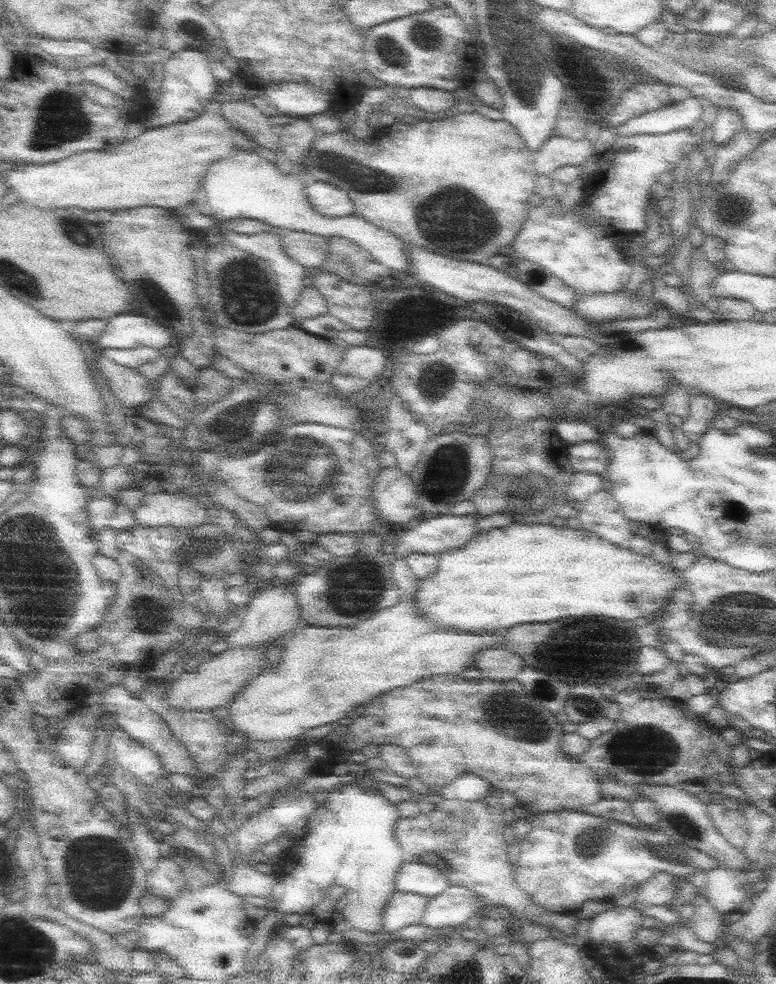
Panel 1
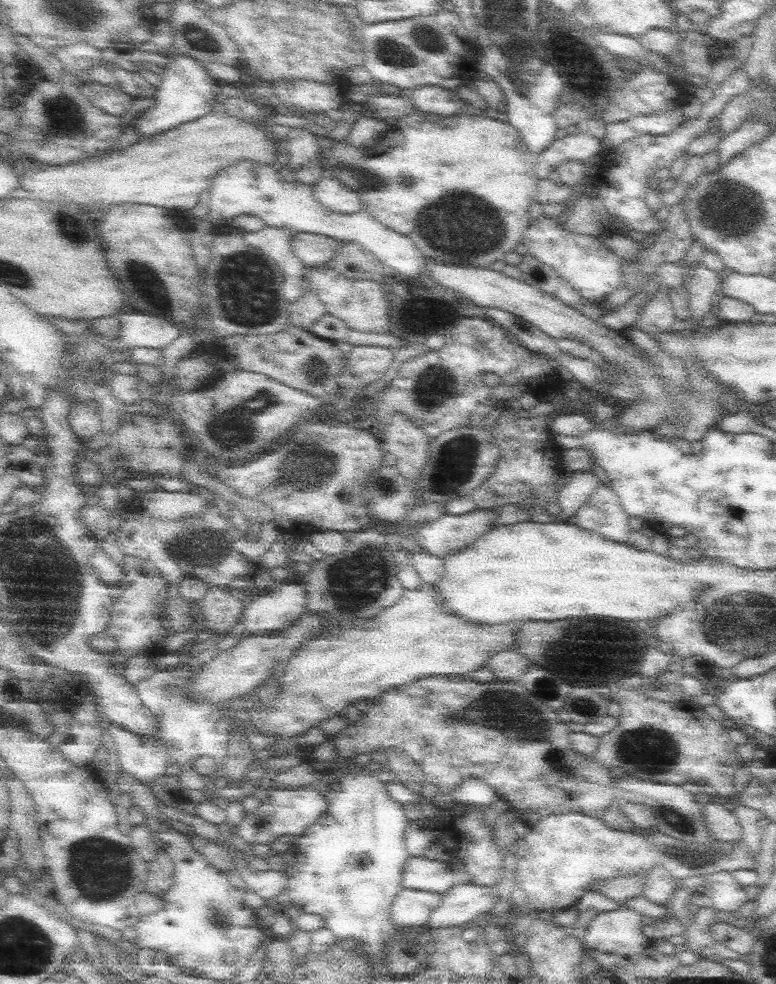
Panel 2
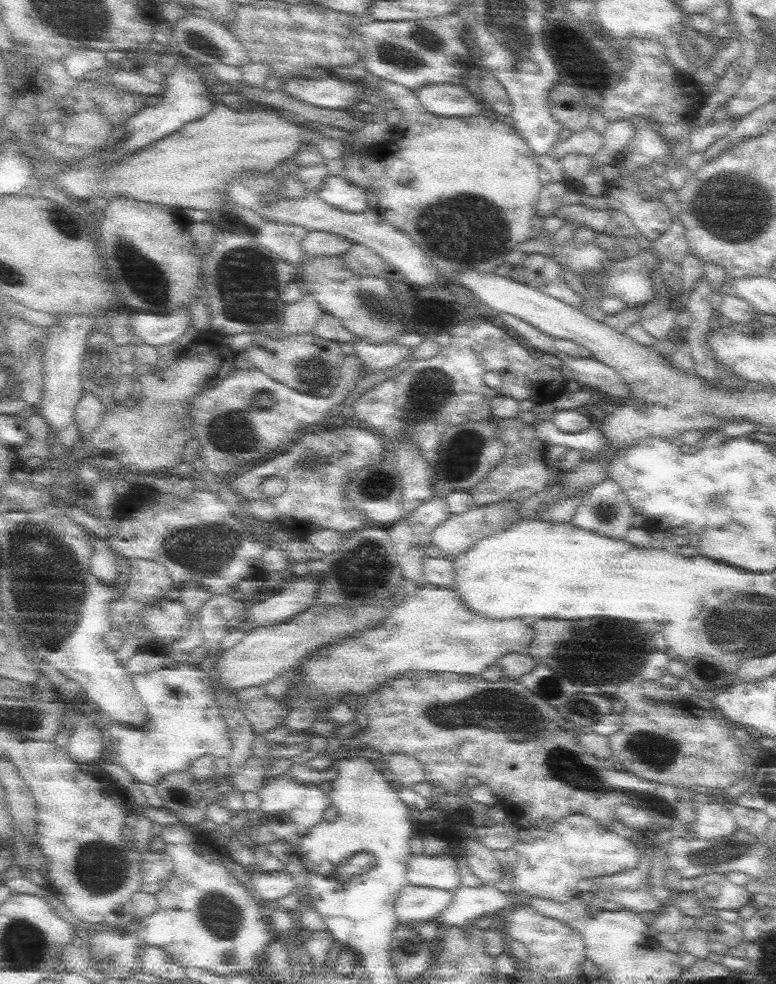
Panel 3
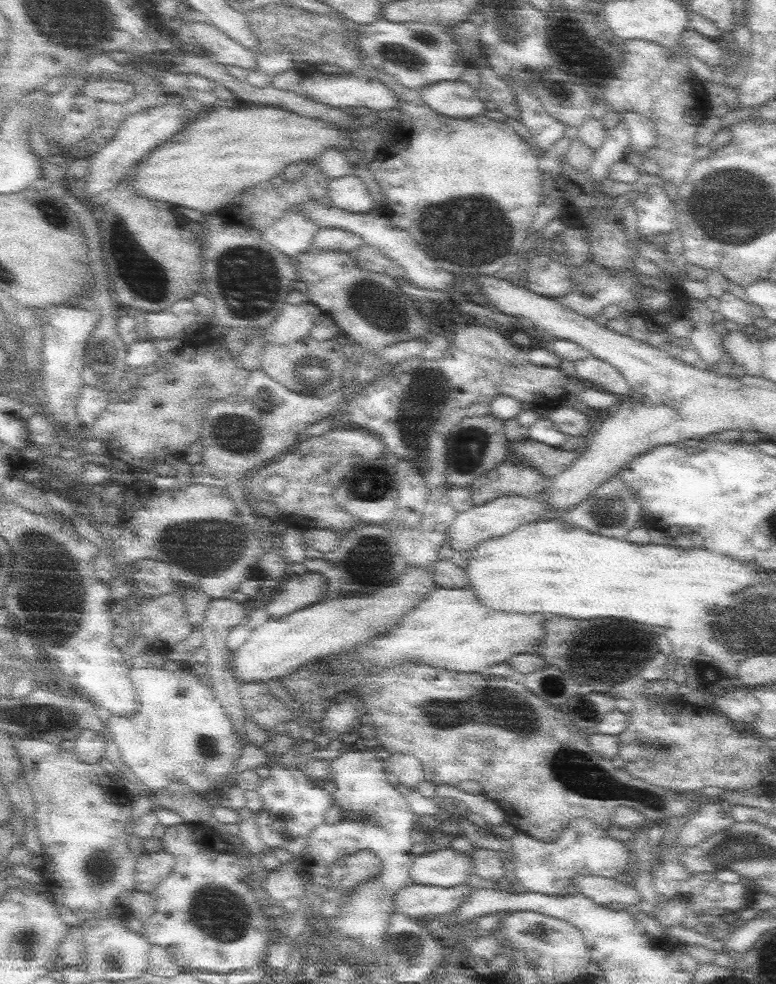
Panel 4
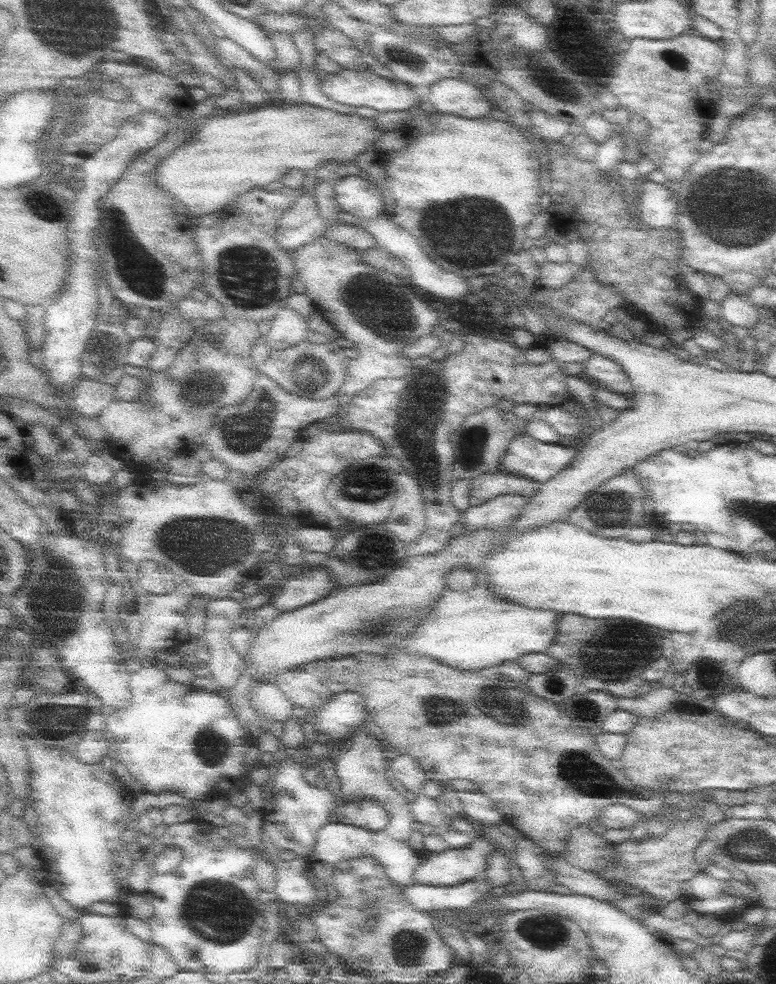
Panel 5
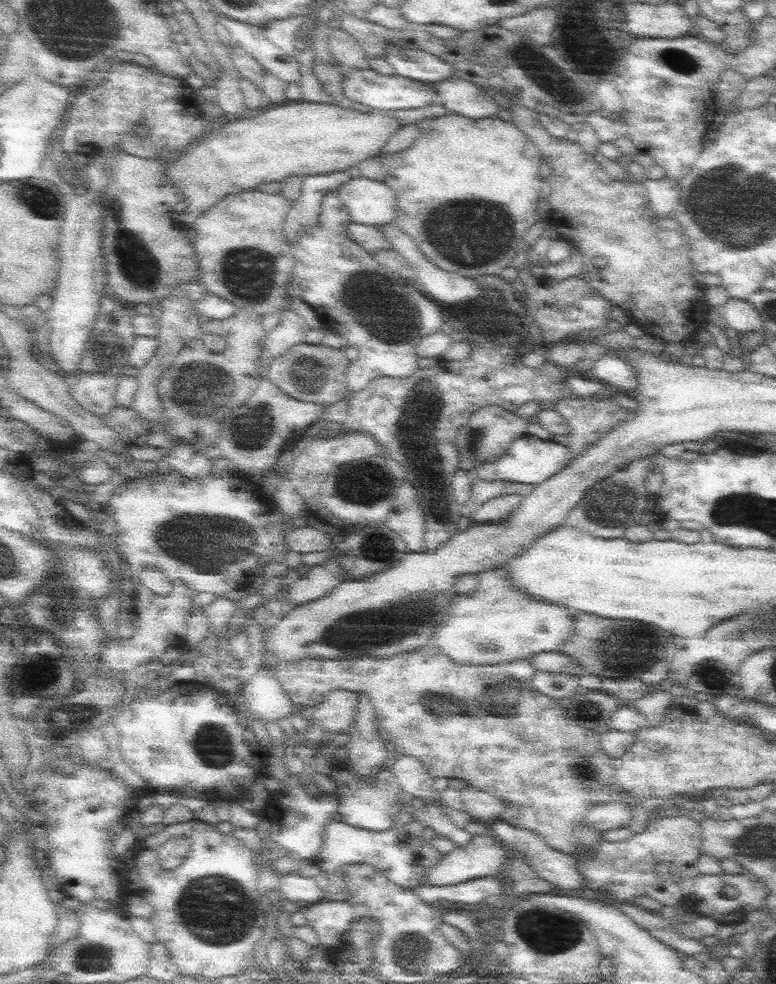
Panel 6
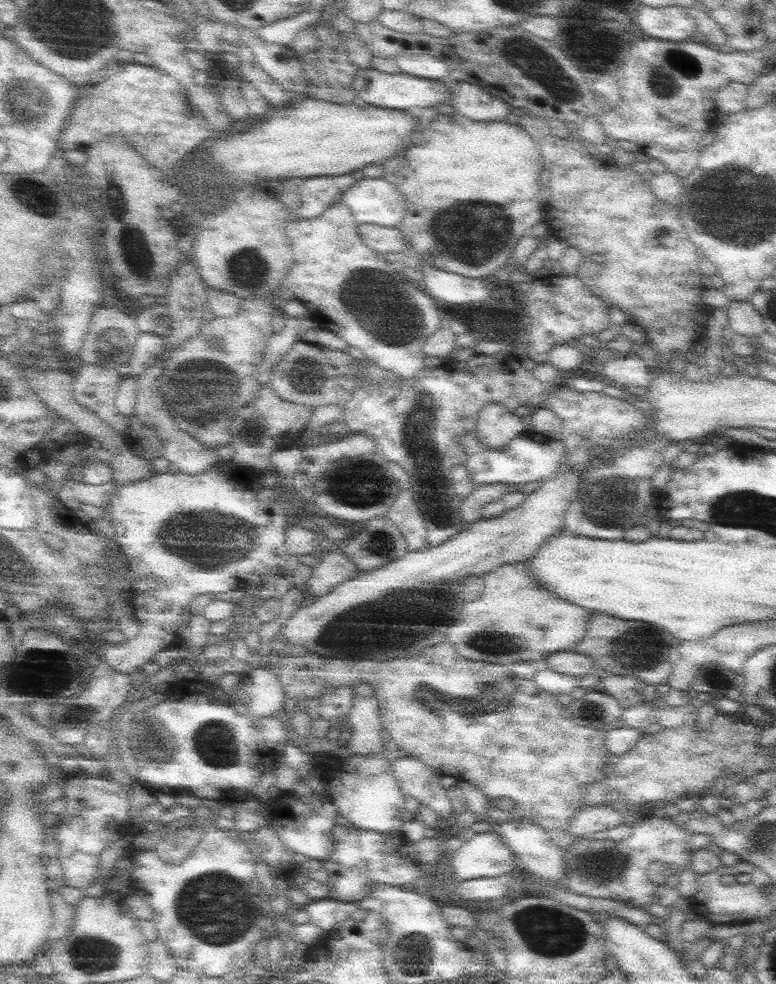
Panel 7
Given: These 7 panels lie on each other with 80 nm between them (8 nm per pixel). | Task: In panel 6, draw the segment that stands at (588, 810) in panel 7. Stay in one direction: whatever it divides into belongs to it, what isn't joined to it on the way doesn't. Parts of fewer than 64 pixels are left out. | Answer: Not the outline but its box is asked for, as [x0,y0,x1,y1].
[583,801,634,834]

